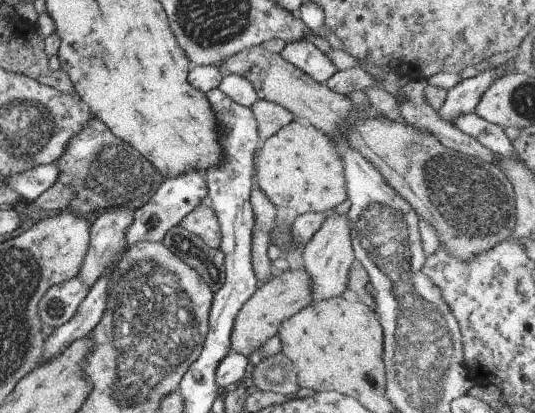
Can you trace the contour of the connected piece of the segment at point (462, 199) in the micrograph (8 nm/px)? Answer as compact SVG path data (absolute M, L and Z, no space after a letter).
M261 45L240 50L232 56L228 56L224 62L220 62L220 69L224 74L237 74L245 78L252 85L257 100L267 100L286 108L292 114L292 118L305 118L310 126L321 130L331 138L342 136L346 140L348 148L362 154L364 160L370 162L382 174L386 184L400 198L408 202L417 218L432 226L432 230L438 237L439 246L446 251L446 254L468 262L468 260L476 258L480 252L488 252L498 242L512 238L512 228L516 222L514 193L507 178L492 164L481 162L478 157L474 158L450 150L442 146L434 135L408 126L399 120L391 121L380 114L374 118L352 120L350 110L354 104L349 98L336 94L324 84L312 80L293 64L286 62L278 53L264 50Z

